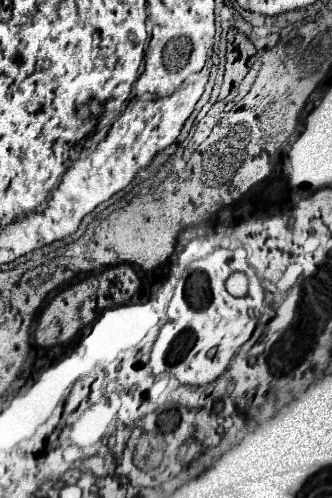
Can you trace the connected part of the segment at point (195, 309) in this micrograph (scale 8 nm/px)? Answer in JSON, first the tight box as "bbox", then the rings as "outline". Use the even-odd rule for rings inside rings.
{"bbox":[150,248,264,386],"outline":[[[216,248],[210,256],[192,260],[182,272],[168,306],[168,322],[160,328],[158,340],[152,348],[150,368],[154,374],[172,372],[180,384],[202,386],[214,382],[230,364],[236,350],[252,336],[260,318],[264,302],[264,288],[246,260],[246,250]],[[242,270],[250,278],[250,292],[244,298],[234,298],[226,292],[226,278]]]}

